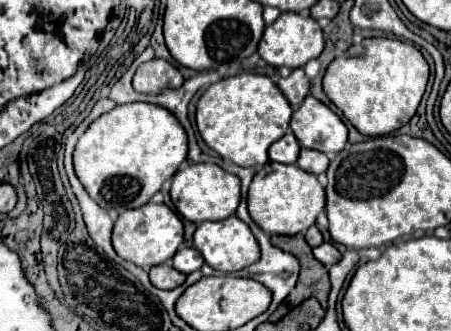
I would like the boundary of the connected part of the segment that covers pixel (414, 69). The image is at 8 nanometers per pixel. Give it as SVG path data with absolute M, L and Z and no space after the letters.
M372 37L360 45L352 45L336 57L324 75L324 93L342 111L342 115L366 137L388 135L404 127L416 113L430 69L422 53L404 41Z

